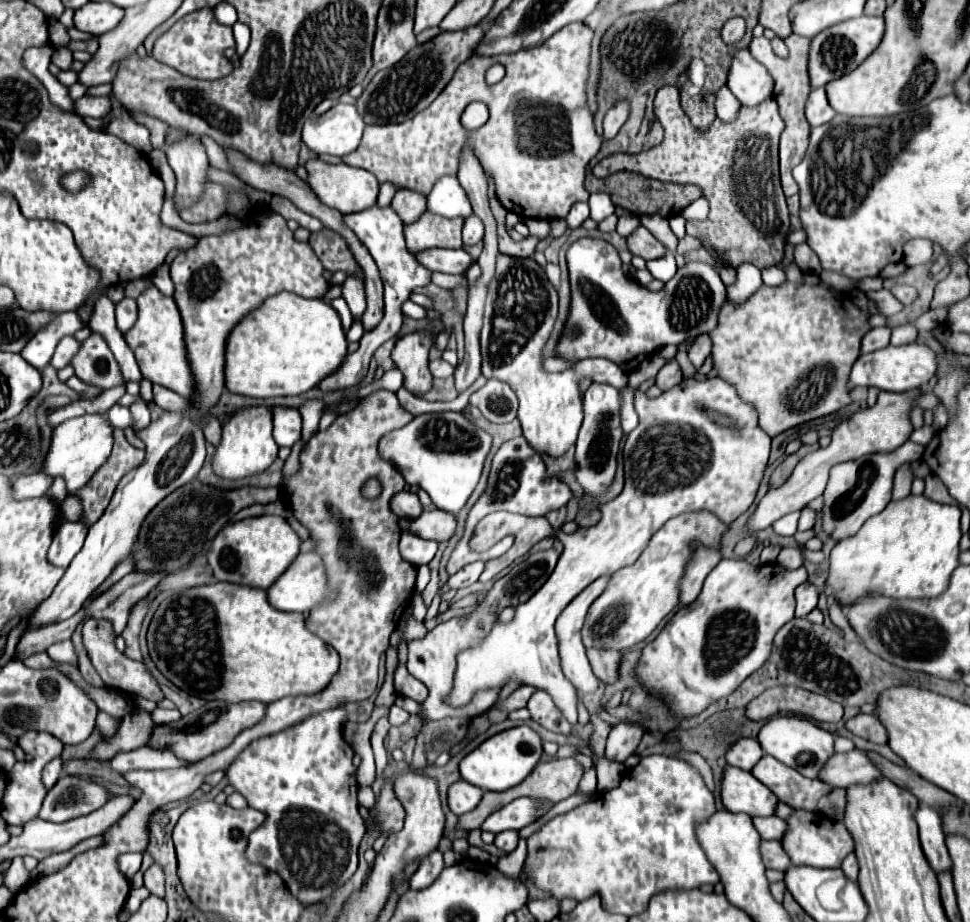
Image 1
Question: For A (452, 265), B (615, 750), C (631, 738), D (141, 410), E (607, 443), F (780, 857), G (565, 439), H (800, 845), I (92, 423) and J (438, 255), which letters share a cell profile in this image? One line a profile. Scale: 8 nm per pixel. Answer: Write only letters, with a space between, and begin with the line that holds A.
A J
B C
D
E
F
G
H
I

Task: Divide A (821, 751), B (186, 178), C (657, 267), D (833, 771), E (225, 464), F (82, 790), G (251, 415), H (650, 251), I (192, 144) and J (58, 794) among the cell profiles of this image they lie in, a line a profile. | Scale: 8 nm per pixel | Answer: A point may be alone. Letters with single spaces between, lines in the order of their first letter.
A
B I
C
D
E G
F J
H

